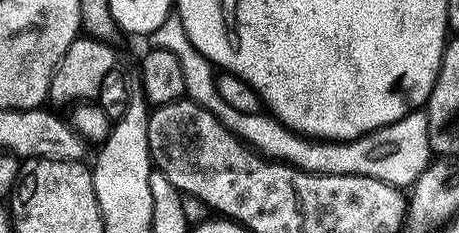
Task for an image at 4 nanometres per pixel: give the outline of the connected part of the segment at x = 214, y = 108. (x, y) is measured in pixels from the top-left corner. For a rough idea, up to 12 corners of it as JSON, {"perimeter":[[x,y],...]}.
{"perimeter":[[180,18],[151,36],[175,52],[188,101],[273,162],[408,191],[435,155],[414,112],[353,142],[322,142],[231,108]]}

